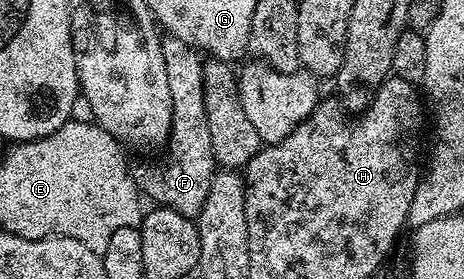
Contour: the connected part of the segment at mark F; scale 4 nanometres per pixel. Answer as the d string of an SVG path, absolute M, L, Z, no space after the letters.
M169 34L162 36L162 53L172 90L172 126L164 149L166 161L163 162L162 169L134 164L132 173L143 197L151 196L155 205L176 210L176 214L196 218L204 206L204 198L208 198L208 186L212 186L216 171L212 134L208 134L208 118L204 114L204 60L197 48L191 48L183 40L177 40Z

